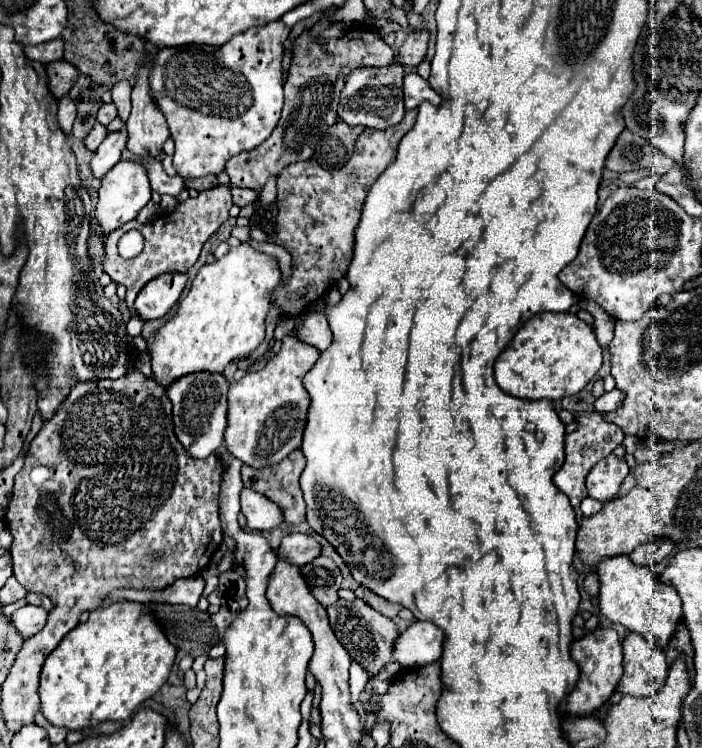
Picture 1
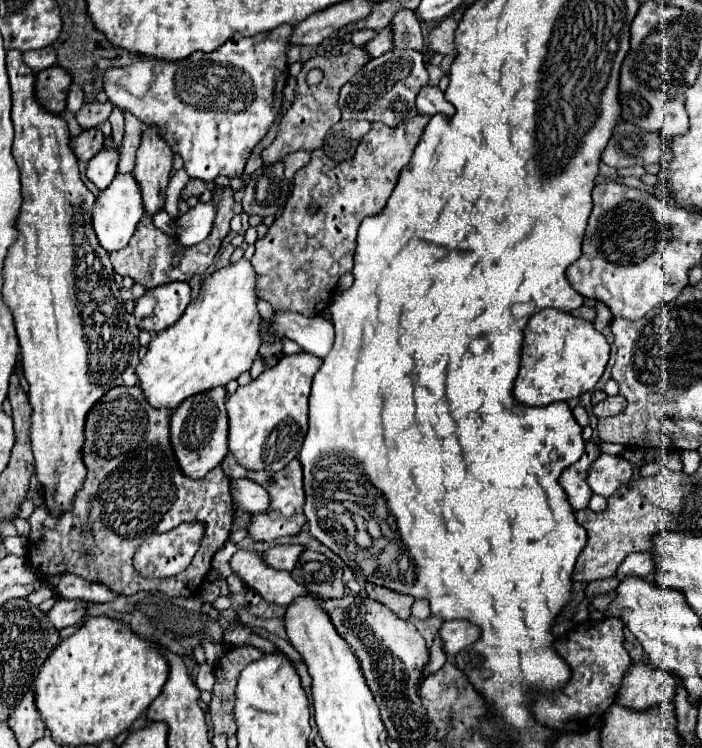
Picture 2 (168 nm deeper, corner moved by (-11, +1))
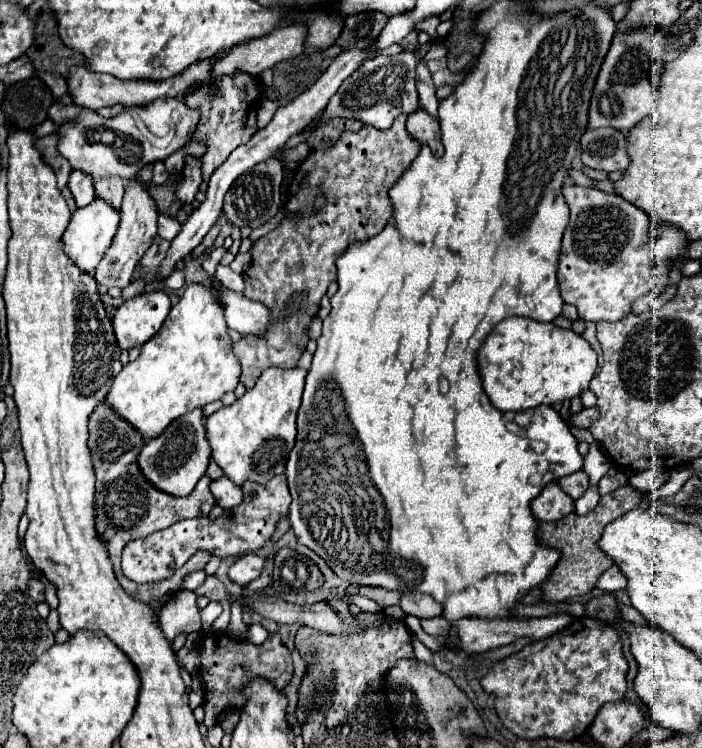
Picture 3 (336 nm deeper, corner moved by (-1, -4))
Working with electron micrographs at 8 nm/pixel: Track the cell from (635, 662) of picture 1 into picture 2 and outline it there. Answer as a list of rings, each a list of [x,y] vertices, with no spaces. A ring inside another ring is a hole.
[[[644,659],[632,663],[628,673],[624,675],[616,703],[636,711],[650,709],[658,703],[670,701],[676,695],[676,683],[678,679],[672,673],[650,667],[648,659]]]

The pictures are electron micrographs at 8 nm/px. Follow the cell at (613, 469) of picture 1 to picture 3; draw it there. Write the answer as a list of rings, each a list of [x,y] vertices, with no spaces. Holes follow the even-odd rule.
[[[576,472],[574,476],[566,476],[558,480],[558,486],[570,496],[570,498],[578,498],[582,496],[582,492],[586,492],[588,488],[588,474],[586,472]]]

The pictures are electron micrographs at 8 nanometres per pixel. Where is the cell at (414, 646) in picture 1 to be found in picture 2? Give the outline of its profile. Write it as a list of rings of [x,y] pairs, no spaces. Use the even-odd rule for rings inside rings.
[[[444,621],[440,627],[440,639],[442,639],[442,651],[446,655],[458,655],[464,647],[474,643],[478,639],[478,627],[468,621]]]

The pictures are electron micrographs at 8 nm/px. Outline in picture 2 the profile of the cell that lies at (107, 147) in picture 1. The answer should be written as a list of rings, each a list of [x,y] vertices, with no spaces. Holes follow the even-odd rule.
[[[114,145],[104,147],[96,157],[92,157],[92,159],[88,161],[86,177],[88,177],[98,189],[106,189],[106,187],[112,183],[112,179],[116,177],[118,161],[120,161],[118,149],[116,149]]]

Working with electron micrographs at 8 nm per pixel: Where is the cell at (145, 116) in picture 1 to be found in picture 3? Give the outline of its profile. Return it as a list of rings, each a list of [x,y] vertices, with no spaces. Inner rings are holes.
[[[132,178],[126,184],[126,192],[124,192],[124,202],[120,208],[120,224],[118,224],[118,232],[110,244],[110,248],[106,250],[106,254],[102,256],[98,268],[92,272],[94,280],[106,288],[118,287],[120,289],[126,288],[132,282],[136,264],[140,262],[140,258],[144,256],[144,252],[150,248],[152,240],[158,234],[156,228],[156,218],[158,218],[158,210],[154,200],[150,198],[146,186],[142,182],[138,182],[136,178]]]

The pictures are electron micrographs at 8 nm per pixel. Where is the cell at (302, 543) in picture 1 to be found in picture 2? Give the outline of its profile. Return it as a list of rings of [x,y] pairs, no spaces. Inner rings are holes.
[[[276,545],[264,553],[268,559],[268,565],[284,571],[292,571],[300,559],[300,555],[306,551],[304,545]]]

